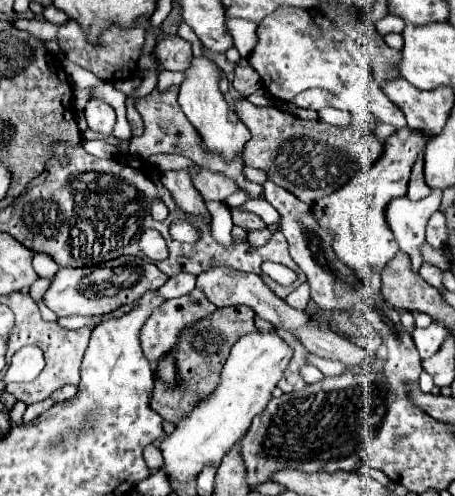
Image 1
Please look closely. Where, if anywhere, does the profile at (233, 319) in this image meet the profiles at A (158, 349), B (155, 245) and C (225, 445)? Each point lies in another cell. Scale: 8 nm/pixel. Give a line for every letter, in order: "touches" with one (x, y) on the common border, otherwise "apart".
A: touches (188, 324)
B: apart
C: touches (219, 376)

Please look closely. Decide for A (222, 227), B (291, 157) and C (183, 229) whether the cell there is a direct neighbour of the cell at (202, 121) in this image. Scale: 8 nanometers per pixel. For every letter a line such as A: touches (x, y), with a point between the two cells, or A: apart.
A: apart
B: touches (243, 122)
C: apart

